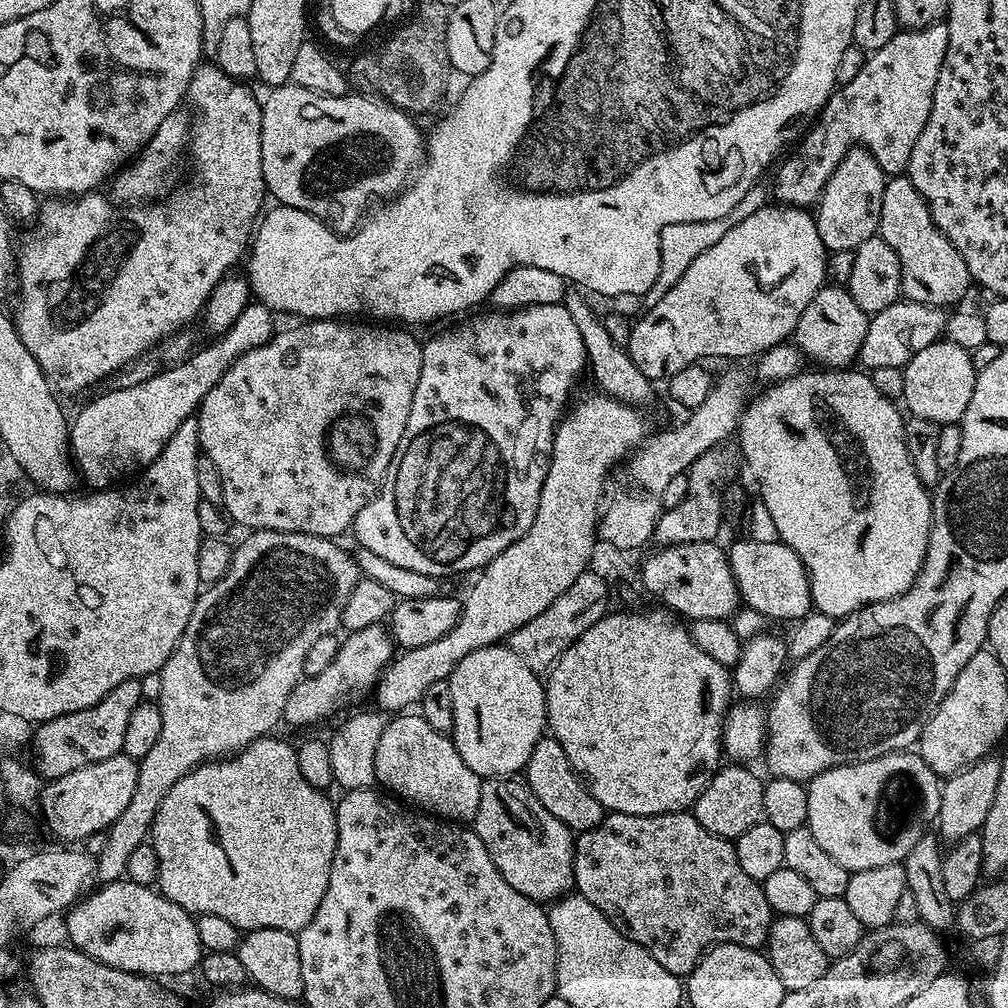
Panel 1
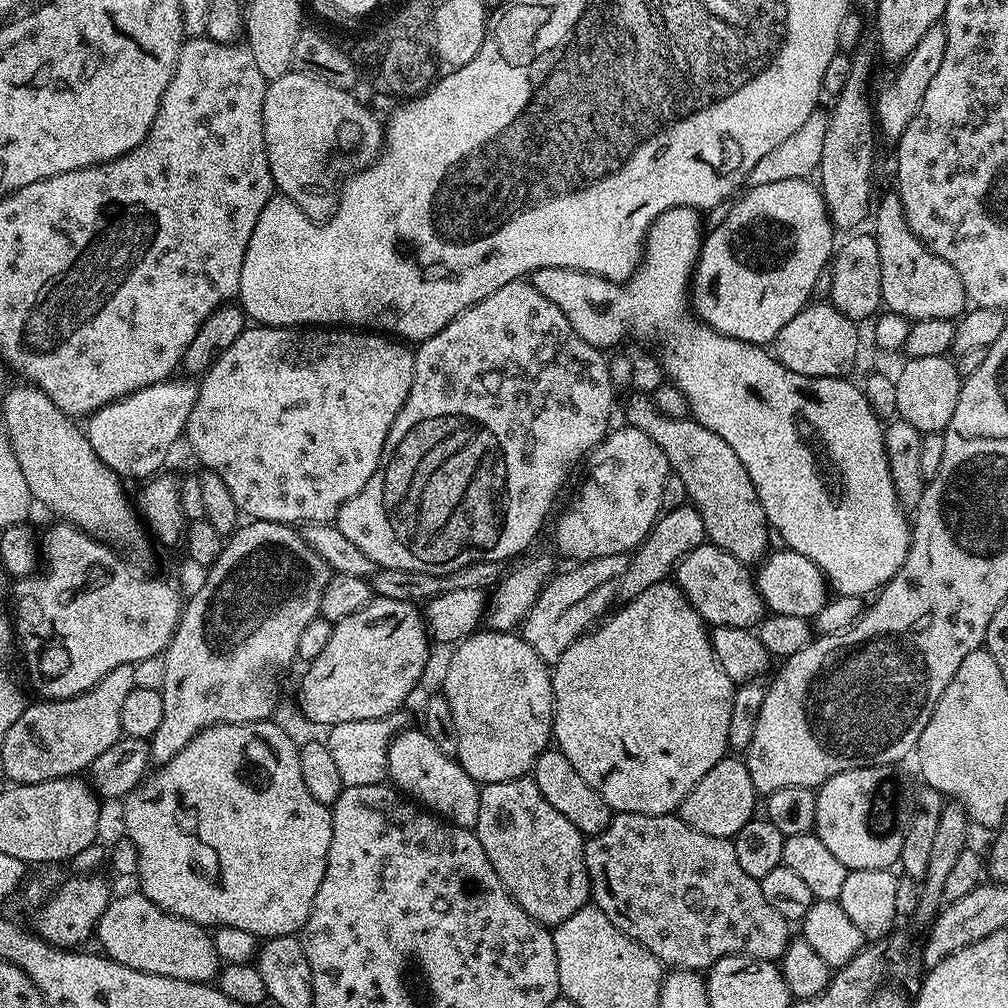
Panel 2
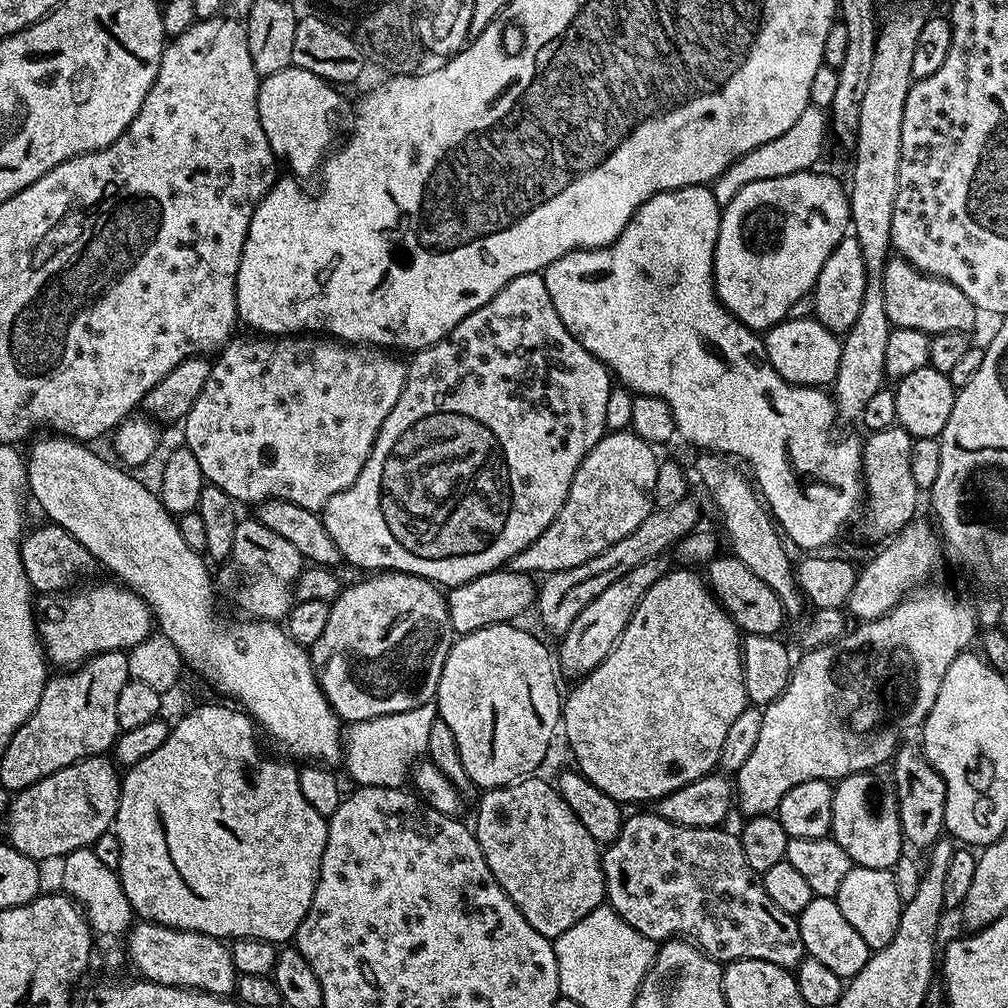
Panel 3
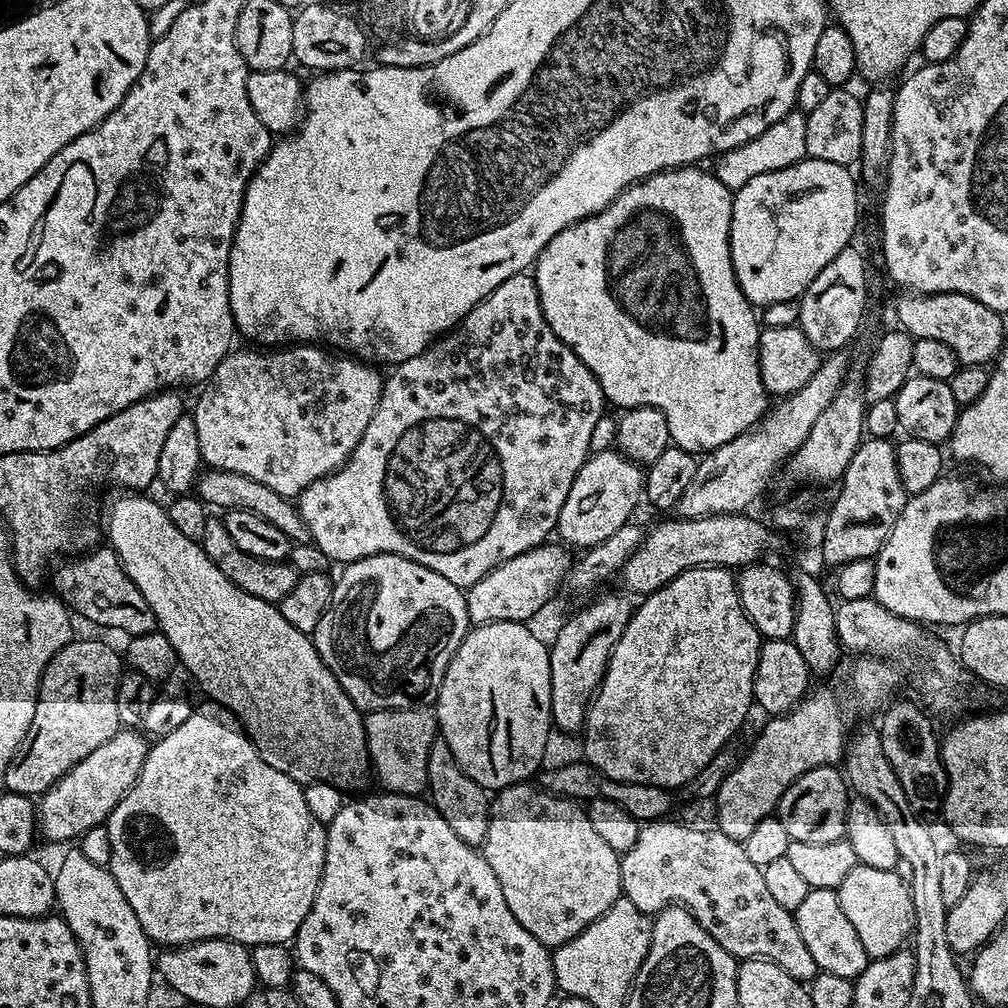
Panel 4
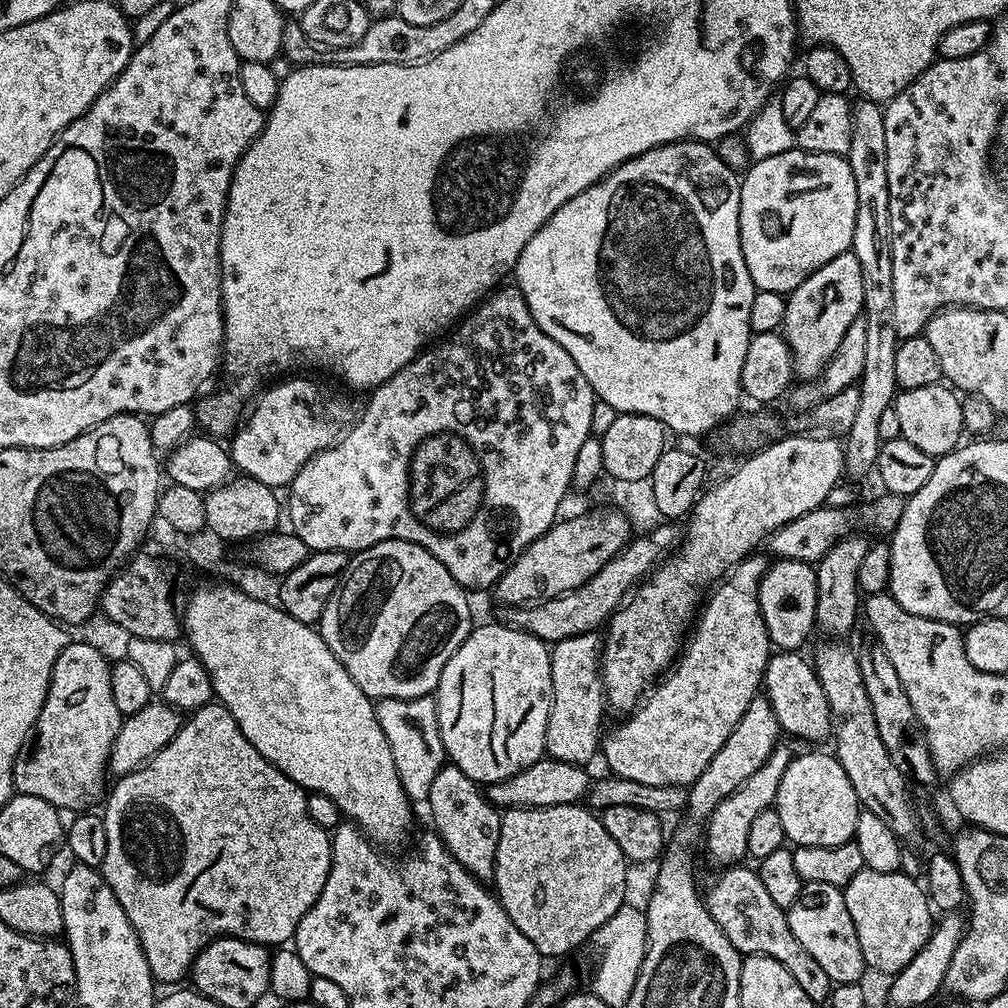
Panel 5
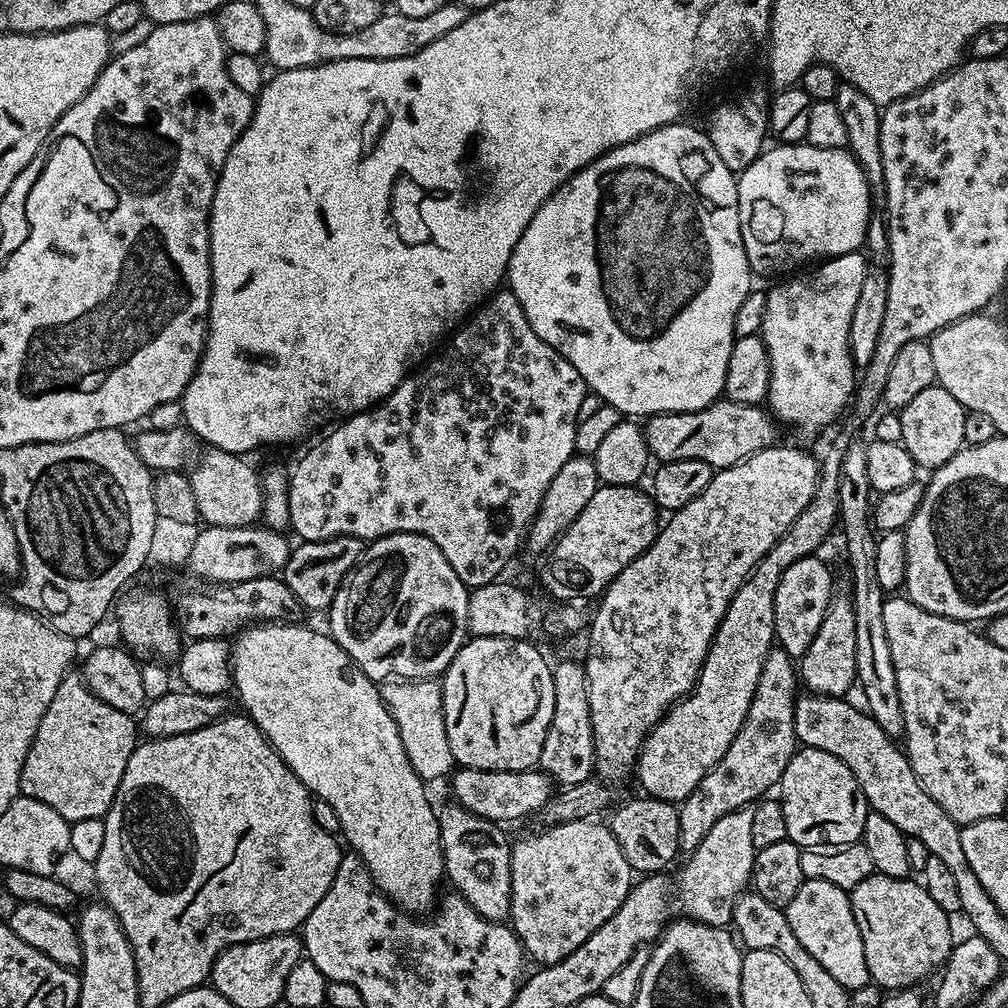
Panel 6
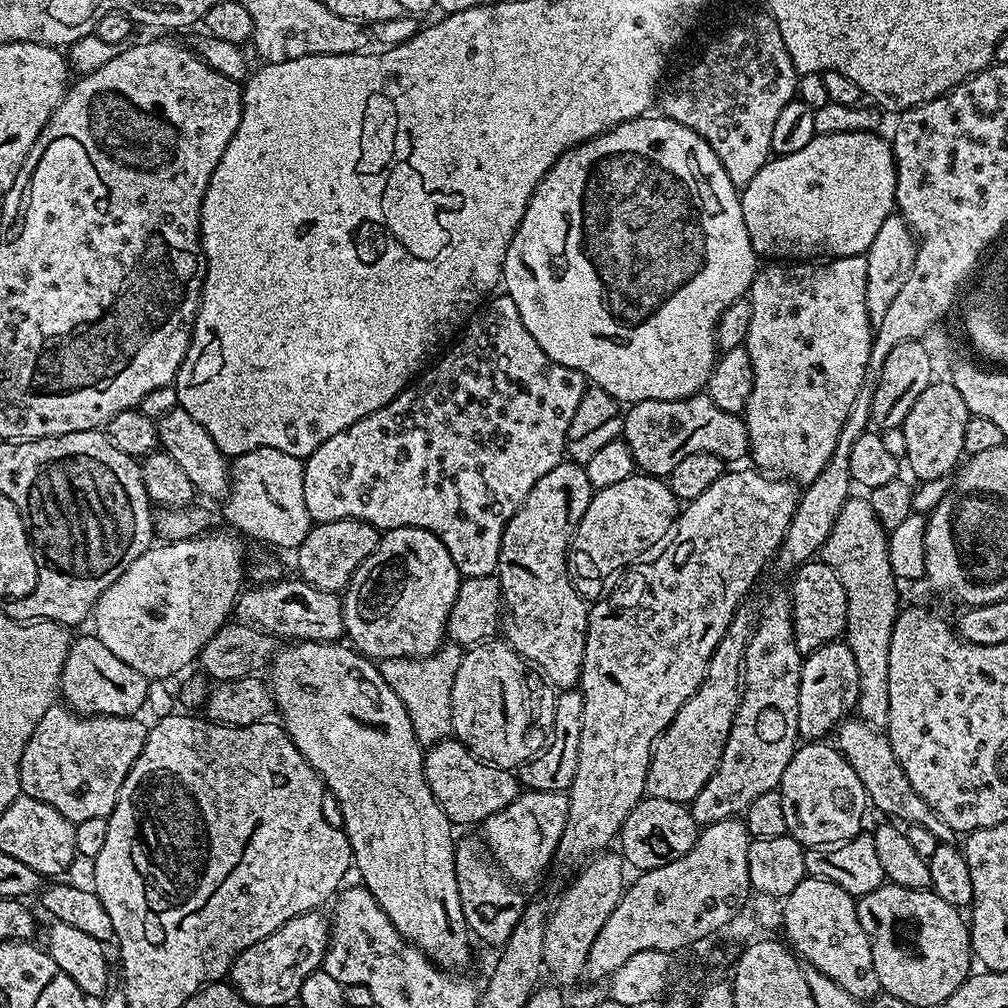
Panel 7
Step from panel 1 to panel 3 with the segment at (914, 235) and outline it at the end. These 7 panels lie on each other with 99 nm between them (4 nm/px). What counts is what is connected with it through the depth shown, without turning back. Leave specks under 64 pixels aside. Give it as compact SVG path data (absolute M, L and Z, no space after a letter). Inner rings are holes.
M899 254L893 255L886 262L882 290L886 298L886 314L892 325L897 328L917 328L927 334L971 333L972 327L976 324L978 310L970 302L970 298L966 298L966 294L958 290L958 286L937 276L928 276L925 272L919 272L910 261Z

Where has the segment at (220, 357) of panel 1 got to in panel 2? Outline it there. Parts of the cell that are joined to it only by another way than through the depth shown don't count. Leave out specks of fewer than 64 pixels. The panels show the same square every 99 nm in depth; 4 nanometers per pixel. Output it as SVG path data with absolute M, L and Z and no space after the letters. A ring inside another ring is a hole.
M169 378L131 392L87 417L86 431L90 446L94 446L94 454L98 454L98 458L102 458L102 462L122 478L144 482L157 475L167 462L176 439L184 436L198 388L191 379L176 379Z

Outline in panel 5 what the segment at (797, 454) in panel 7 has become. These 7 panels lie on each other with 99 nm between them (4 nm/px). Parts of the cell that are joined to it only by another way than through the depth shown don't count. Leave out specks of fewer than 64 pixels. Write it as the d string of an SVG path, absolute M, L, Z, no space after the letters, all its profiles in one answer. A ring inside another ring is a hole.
M851 250L838 254L838 258L834 258L826 266L809 274L806 282L802 282L802 286L787 293L786 299L788 305L786 306L786 318L782 325L782 335L792 351L792 367L795 375L801 381L811 382L823 372L834 350L838 350L838 342L842 342L846 330L850 330L850 322L854 322L854 318L861 316L864 311L862 269L858 266L858 258L854 258Z

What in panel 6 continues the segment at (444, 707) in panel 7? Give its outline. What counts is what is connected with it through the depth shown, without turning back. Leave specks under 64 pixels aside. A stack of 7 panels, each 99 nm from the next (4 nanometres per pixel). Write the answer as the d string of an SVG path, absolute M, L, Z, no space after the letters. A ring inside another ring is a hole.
M389 678L378 684L380 696L390 710L394 722L398 726L398 734L402 734L402 746L406 749L406 758L410 758L410 766L425 782L440 780L453 771L454 761L450 742L446 738L446 718L444 717L444 690L439 679L402 680Z

